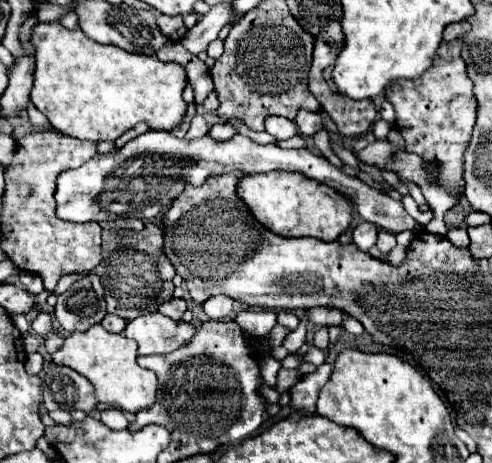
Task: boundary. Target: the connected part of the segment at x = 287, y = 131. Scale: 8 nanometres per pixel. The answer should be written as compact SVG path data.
M270 116L270 118L266 118L264 126L266 126L266 132L272 134L276 140L288 140L294 134L298 134L296 124L292 120L288 120L288 118L282 118L282 116Z

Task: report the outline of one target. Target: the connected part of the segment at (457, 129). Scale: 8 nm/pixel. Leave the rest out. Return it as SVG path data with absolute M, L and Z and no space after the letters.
M460 40L442 42L434 56L434 66L430 66L422 78L406 78L386 88L386 98L396 110L396 128L406 142L406 152L416 152L428 160L440 162L438 180L454 194L464 190L464 150L476 124L476 98L466 74L466 64L460 56L460 44Z

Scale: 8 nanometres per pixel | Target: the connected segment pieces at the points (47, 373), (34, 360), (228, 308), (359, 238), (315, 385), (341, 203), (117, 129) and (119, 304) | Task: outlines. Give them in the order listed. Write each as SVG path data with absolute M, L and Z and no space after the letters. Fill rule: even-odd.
M52 362L44 364L42 398L44 398L42 404L48 412L50 410L90 412L96 406L94 386L76 370L66 366L56 366Z
M28 354L26 356L26 372L28 374L38 374L42 370L42 356L36 354Z
M214 296L214 298L208 298L202 308L206 312L206 316L210 320L226 320L232 312L232 306L234 306L234 300L232 298L226 298L226 296Z
M370 222L358 224L358 226L354 228L354 232L352 232L354 244L356 244L360 250L364 250L364 252L368 252L368 250L376 244L376 236L378 236L378 228L376 228L374 224L370 224Z
M322 364L318 366L318 370L314 374L304 376L292 390L292 402L290 406L298 412L316 412L316 400L318 400L318 392L322 390L322 386L326 384L326 380L332 374L332 366L330 364Z
M298 172L248 174L240 178L238 198L246 202L246 208L250 208L256 222L284 238L312 236L334 242L342 232L346 232L352 220L352 204L344 196L340 196L334 188L322 186L320 182L314 182Z
M40 22L34 28L32 44L36 46L38 64L34 70L34 86L30 92L30 100L48 118L52 128L66 136L90 142L114 142L138 122L146 122L150 130L170 132L176 130L186 116L188 104L182 100L182 90L186 88L188 78L180 64L162 62L156 56L126 52L118 46L98 44L86 34L82 34L82 30L68 30L58 22Z
M148 222L142 232L132 232L128 238L104 230L102 252L104 258L96 266L96 274L102 280L110 314L134 320L142 314L156 312L160 304L172 300L172 278L176 276L176 270L164 254L164 232L160 226Z

